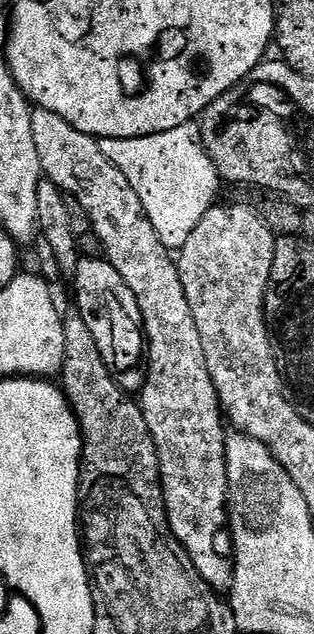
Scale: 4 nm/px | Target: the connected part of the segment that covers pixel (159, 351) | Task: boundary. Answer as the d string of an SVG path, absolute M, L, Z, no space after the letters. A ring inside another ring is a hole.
M40 109L33 111L31 133L35 136L42 176L50 179L68 198L83 205L89 215L92 234L97 234L105 246L104 258L117 270L119 277L127 281L127 289L131 289L131 293L135 293L135 301L139 301L141 326L145 329L147 344L145 385L139 392L139 402L159 457L165 512L175 537L187 549L203 581L207 581L207 585L211 585L218 593L228 592L233 585L233 536L227 530L227 423L223 418L221 399L217 396L211 373L207 369L207 357L203 357L203 341L199 341L199 328L195 326L195 317L191 317L191 305L187 305L187 293L183 293L183 281L179 277L174 256L165 248L163 241L159 241L159 233L155 233L151 225L139 201L139 193L131 189L131 181L123 177L120 169L107 161L107 157L103 157L103 149L94 136L79 133L79 129L63 121L63 117Z

